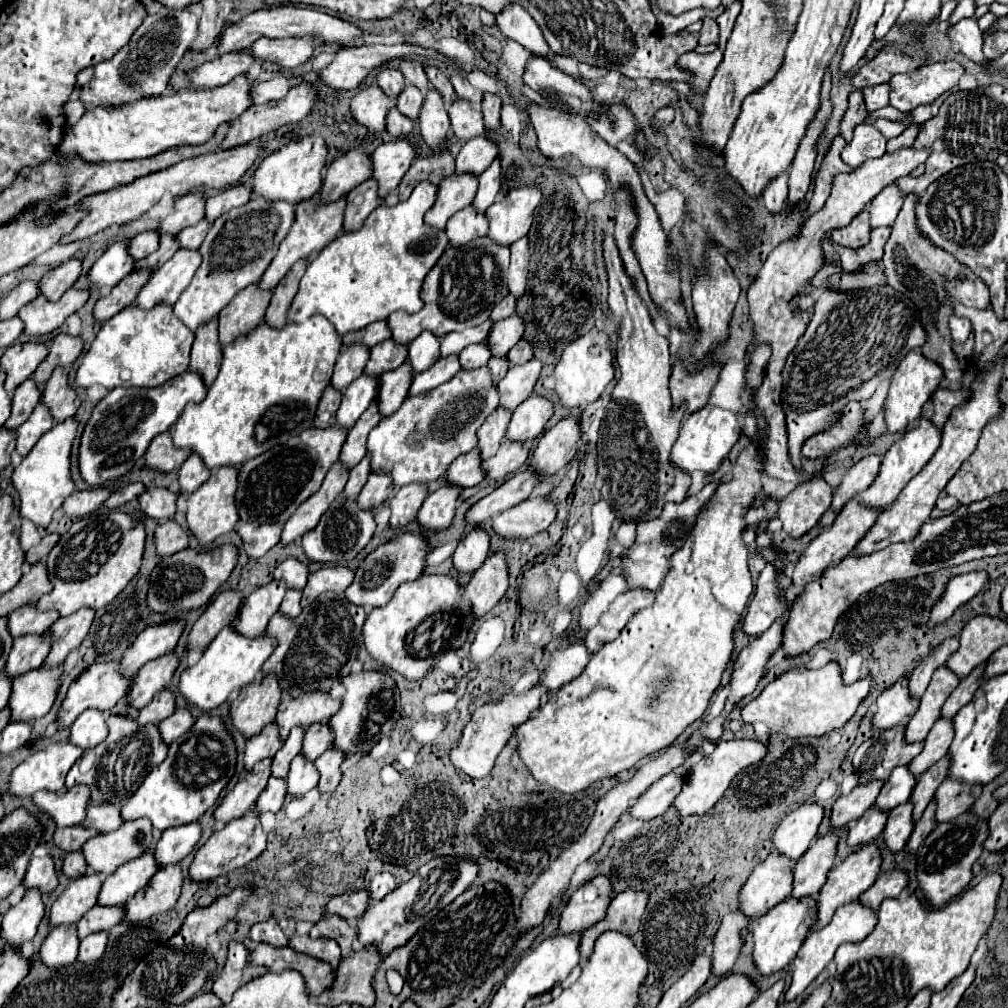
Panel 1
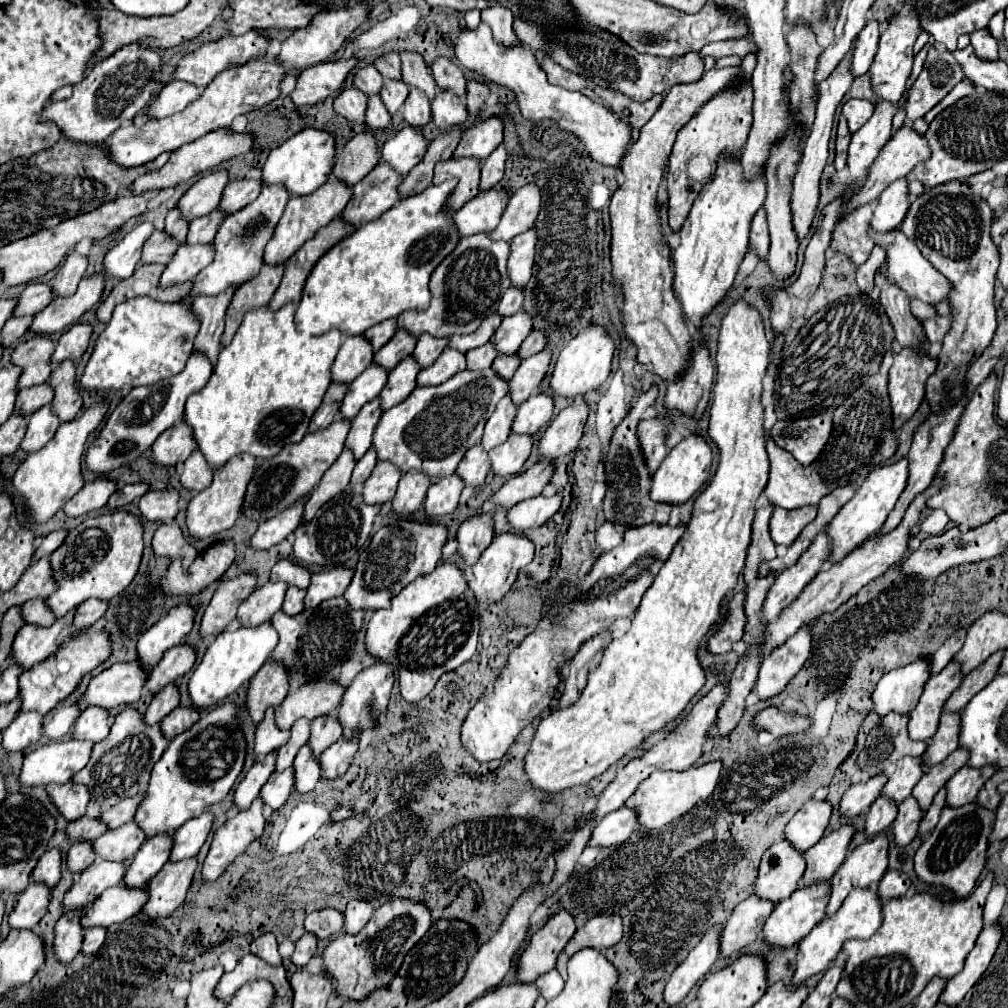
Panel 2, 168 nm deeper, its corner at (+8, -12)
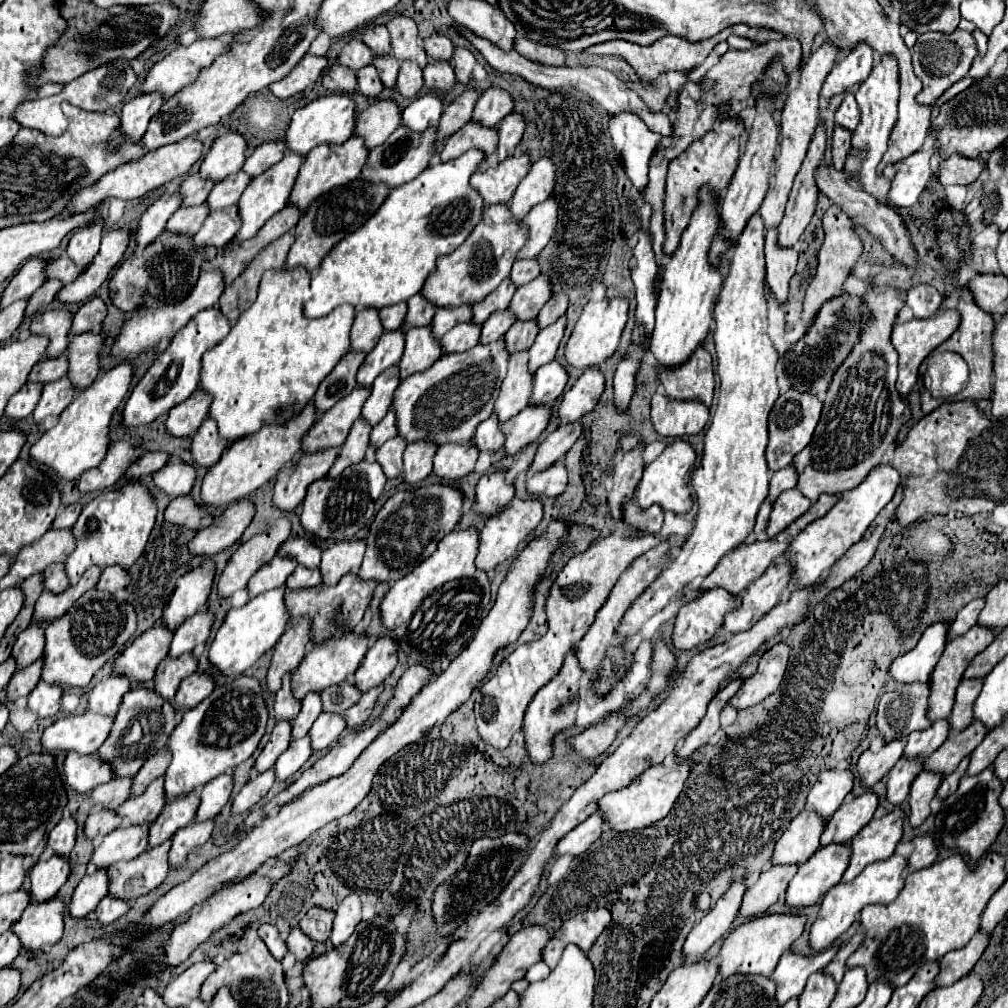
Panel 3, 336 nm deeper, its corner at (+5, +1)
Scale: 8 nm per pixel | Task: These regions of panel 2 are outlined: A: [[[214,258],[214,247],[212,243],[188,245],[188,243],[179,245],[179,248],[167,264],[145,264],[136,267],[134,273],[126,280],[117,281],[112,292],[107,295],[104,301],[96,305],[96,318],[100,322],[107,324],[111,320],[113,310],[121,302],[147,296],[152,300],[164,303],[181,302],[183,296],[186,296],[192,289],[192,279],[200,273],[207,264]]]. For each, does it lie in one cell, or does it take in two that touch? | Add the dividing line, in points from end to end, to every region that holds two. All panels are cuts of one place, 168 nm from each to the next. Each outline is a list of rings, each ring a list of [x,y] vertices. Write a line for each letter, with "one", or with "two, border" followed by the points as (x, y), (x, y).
A: two, border (165, 265), (163, 272), (158, 278), (158, 284), (162, 288), (190, 281)

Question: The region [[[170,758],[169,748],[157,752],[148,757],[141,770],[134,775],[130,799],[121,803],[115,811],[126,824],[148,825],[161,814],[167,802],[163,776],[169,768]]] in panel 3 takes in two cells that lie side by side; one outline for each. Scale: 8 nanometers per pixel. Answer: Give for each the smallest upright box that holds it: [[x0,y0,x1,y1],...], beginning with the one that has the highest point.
[[130,748,170,797],[115,778,166,825]]

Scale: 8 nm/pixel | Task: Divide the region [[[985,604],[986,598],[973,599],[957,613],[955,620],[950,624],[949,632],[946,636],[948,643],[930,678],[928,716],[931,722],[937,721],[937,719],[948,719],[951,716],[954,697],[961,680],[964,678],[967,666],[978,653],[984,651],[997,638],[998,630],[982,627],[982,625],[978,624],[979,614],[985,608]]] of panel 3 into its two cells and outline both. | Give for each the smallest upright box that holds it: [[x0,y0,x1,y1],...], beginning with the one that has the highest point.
[[946,598,986,640],[928,624,998,722]]

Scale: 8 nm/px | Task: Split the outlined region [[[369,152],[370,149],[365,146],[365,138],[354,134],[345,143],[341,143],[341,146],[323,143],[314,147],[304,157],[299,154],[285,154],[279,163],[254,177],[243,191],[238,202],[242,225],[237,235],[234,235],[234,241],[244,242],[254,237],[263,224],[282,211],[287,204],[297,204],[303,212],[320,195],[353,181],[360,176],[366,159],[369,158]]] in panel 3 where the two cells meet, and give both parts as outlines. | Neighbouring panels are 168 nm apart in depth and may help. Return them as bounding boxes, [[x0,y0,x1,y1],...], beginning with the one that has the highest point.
[[288,134,370,212],[234,153,303,242]]

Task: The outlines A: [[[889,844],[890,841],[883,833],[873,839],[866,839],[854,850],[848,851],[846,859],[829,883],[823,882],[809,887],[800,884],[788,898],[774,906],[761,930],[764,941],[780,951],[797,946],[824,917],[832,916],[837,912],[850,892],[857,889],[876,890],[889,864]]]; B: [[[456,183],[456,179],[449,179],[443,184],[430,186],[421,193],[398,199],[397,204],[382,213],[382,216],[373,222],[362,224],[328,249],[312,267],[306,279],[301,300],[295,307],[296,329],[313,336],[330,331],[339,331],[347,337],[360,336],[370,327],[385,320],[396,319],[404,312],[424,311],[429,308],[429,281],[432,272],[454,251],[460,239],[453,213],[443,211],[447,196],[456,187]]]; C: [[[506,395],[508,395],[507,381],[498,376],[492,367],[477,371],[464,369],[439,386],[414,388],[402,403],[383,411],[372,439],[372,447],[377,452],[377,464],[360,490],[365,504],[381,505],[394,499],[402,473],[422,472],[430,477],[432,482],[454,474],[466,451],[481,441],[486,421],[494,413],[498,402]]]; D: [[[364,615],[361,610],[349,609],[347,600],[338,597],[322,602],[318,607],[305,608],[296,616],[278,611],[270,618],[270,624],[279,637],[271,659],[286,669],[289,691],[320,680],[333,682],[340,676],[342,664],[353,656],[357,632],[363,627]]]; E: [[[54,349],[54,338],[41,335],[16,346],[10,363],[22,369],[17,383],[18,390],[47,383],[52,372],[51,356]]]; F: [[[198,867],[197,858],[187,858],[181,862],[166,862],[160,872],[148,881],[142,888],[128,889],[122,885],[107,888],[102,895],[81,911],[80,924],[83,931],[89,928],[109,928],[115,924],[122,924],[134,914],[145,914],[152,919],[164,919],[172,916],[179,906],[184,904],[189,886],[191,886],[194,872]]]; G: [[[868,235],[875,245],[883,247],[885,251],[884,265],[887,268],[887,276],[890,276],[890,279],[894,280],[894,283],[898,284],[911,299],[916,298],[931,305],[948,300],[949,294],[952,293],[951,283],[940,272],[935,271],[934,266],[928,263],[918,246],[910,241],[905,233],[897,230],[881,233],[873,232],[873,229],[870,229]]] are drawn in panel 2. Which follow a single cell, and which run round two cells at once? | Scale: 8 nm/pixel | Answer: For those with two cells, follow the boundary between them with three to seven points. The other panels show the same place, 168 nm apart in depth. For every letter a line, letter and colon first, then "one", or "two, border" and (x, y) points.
A: two, border (829, 883), (830, 893), (825, 905), (825, 916)
B: one
C: two, border (377, 463), (393, 463), (401, 473)
D: one
E: one
F: two, border (147, 886), (148, 897), (140, 908), (141, 912)
G: one

